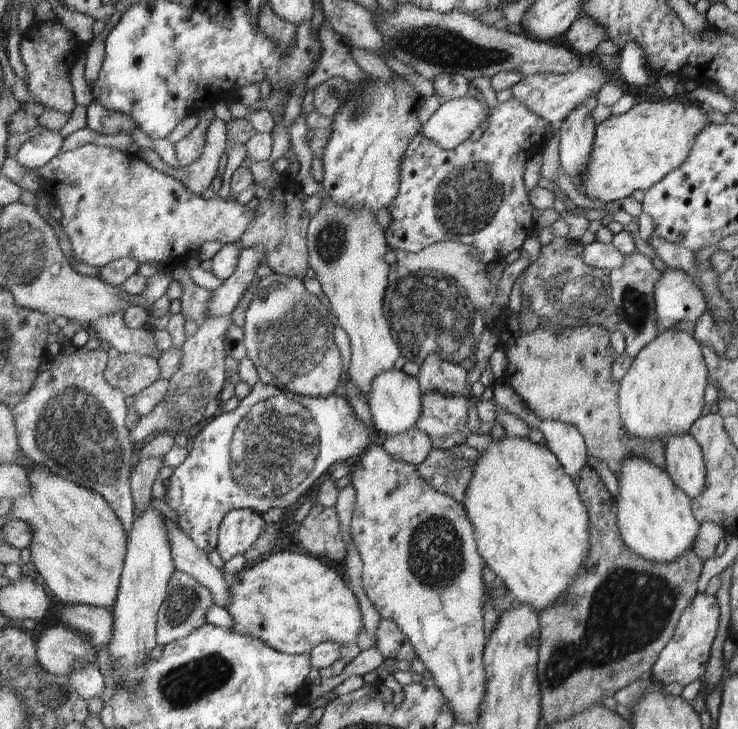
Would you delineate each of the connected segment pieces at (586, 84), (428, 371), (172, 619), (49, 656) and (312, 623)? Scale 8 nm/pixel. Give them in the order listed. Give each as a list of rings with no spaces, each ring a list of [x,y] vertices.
[[[594,61],[582,65],[571,73],[536,73],[524,75],[521,82],[512,87],[512,99],[519,100],[530,112],[536,113],[551,125],[553,122],[563,121],[564,117],[577,106],[583,104],[588,97],[596,95],[606,81],[617,80],[616,75],[612,75],[604,69],[602,63]]]
[[[428,353],[420,364],[416,378],[422,393],[436,391],[445,395],[460,395],[466,400],[474,400],[466,386],[466,378],[468,378],[466,369],[459,363],[445,361],[438,353]]]
[[[175,570],[167,586],[166,600],[157,612],[155,637],[157,644],[168,643],[188,636],[195,628],[206,623],[205,614],[214,605],[211,592],[195,578],[185,572]]]
[[[50,626],[35,641],[38,662],[56,676],[68,677],[82,665],[96,663],[97,650],[82,642],[80,633],[66,626]]]
[[[283,551],[271,554],[269,558],[254,564],[251,568],[245,568],[229,577],[229,591],[231,595],[228,604],[225,604],[225,609],[233,620],[233,627],[231,630],[238,634],[248,635],[261,640],[264,644],[267,644],[270,648],[277,650],[279,653],[286,653],[289,655],[299,655],[302,653],[310,654],[312,648],[321,642],[332,641],[339,644],[341,647],[348,644],[348,642],[357,641],[357,634],[361,631],[361,628],[364,627],[362,613],[359,607],[359,602],[357,601],[352,588],[345,584],[342,577],[343,576],[340,576],[335,569],[328,566],[326,562],[322,562],[322,560],[319,560],[317,556],[312,556],[310,553],[300,554],[297,552]]]

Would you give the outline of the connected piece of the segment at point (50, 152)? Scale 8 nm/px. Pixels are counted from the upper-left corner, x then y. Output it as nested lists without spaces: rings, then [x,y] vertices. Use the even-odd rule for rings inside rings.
[[[54,131],[35,134],[20,147],[15,159],[27,170],[40,168],[60,154],[64,139],[59,132]]]

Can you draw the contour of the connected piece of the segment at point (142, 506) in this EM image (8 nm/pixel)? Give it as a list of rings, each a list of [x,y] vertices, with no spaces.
[[[147,458],[146,460],[140,461],[136,466],[133,467],[129,478],[129,485],[131,488],[131,495],[133,498],[134,515],[137,517],[143,513],[148,507],[151,506],[151,499],[154,494],[151,492],[154,481],[158,478],[160,468],[163,466],[161,459],[159,458]]]

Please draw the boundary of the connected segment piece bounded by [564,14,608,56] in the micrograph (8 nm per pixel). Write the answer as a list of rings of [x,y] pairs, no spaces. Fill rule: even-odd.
[[[582,14],[574,20],[565,33],[564,42],[568,42],[578,56],[589,55],[603,40],[608,40],[604,29],[594,23],[589,16]]]

